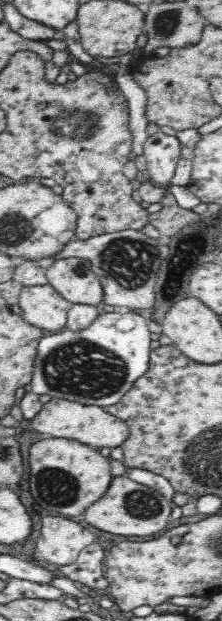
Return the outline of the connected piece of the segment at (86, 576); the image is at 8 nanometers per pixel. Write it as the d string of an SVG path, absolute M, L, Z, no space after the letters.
M90 544L81 550L75 562L65 566L57 565L54 574L65 576L75 580L75 582L81 582L89 588L105 589L109 584L104 575L106 551L99 544Z

